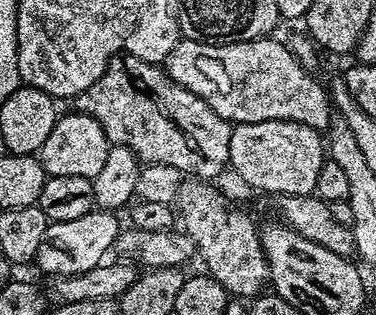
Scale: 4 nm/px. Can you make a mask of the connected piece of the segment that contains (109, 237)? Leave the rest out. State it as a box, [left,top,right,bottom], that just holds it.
[35,208,122,279]

